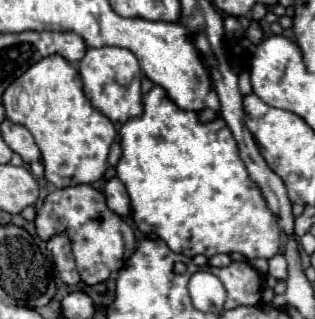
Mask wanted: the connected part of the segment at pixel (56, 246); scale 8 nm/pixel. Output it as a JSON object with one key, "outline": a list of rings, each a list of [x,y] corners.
{"outline":[[[57,235],[47,241],[47,249],[51,251],[55,269],[65,285],[77,285],[79,273],[75,269],[75,261],[71,255],[69,239],[65,235]]]}

